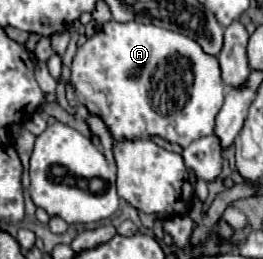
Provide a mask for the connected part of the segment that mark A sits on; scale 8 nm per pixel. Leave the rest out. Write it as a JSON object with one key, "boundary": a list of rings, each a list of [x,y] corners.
{"boundary":[[[107,21],[83,47],[77,49],[77,55],[71,63],[71,83],[75,85],[77,81],[87,81],[95,91],[105,91],[109,115],[103,121],[115,141],[159,135],[169,143],[177,143],[181,147],[187,147],[191,141],[213,133],[215,115],[223,105],[225,91],[217,57],[207,55],[199,47],[199,43],[183,33],[135,21]]]}

